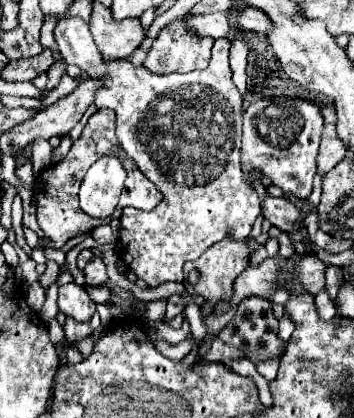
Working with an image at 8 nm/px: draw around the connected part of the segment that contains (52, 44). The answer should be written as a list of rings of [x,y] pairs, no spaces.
[[[45,17],[44,23],[41,28],[40,42],[44,47],[49,47],[54,54],[55,61],[59,61],[60,52],[53,36],[53,29],[56,24],[57,20],[55,17]]]

